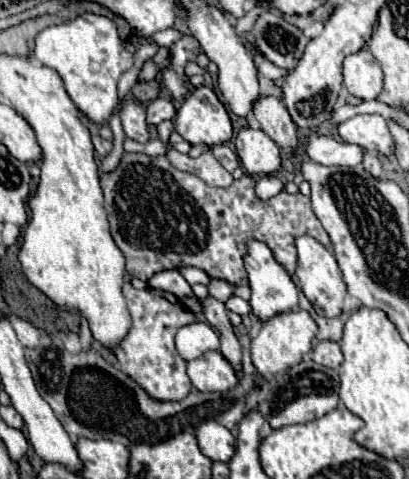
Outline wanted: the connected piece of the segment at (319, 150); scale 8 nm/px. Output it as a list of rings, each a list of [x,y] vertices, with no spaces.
[[[309,135],[307,137],[307,157],[321,163],[321,165],[343,165],[343,167],[357,167],[363,161],[363,147],[335,141],[333,137],[325,135]]]

